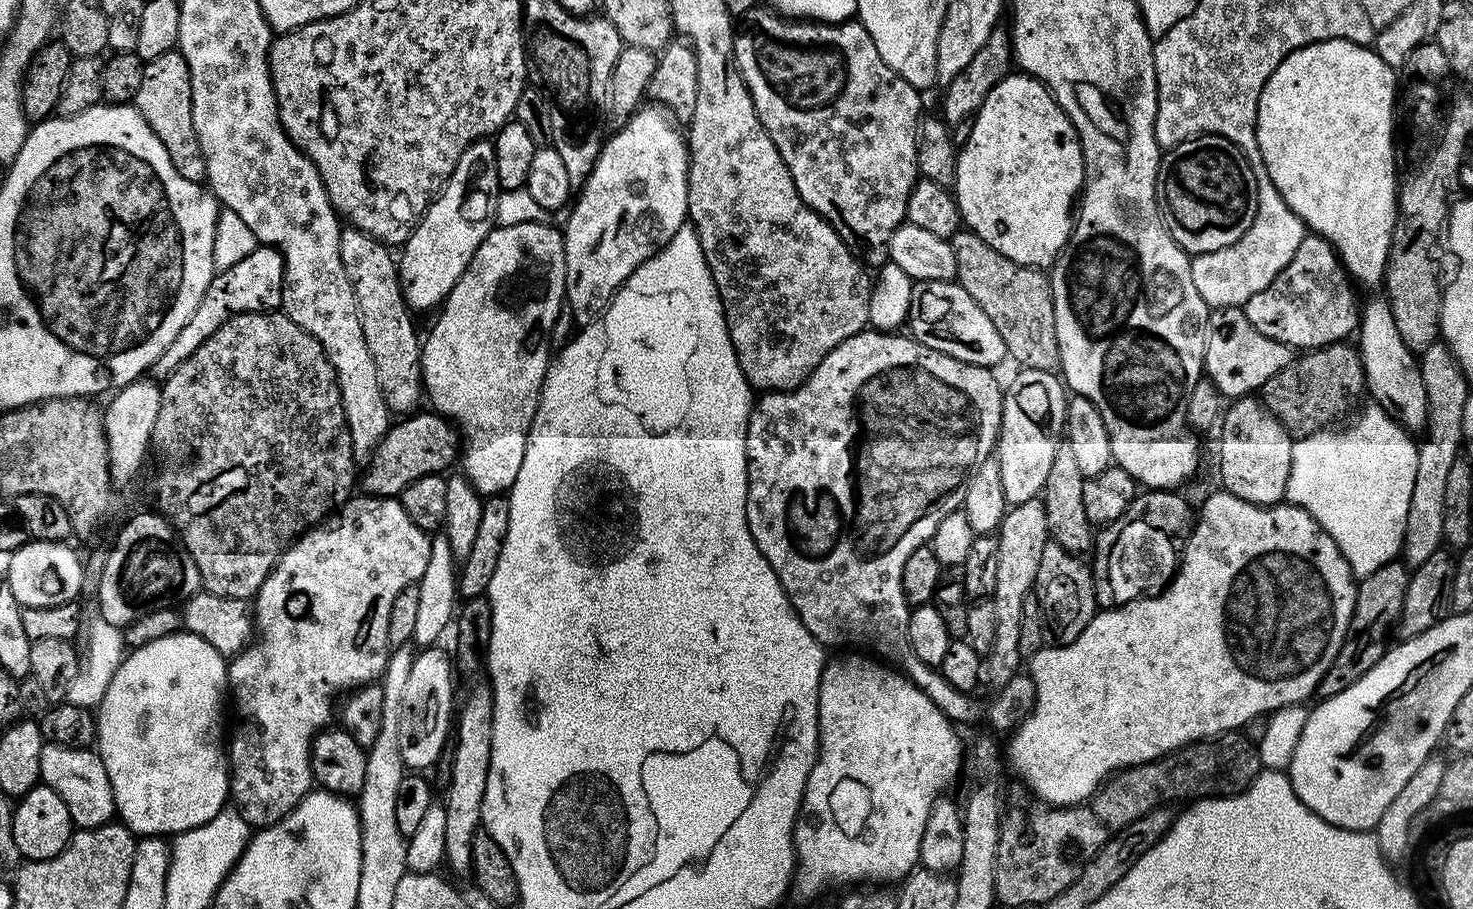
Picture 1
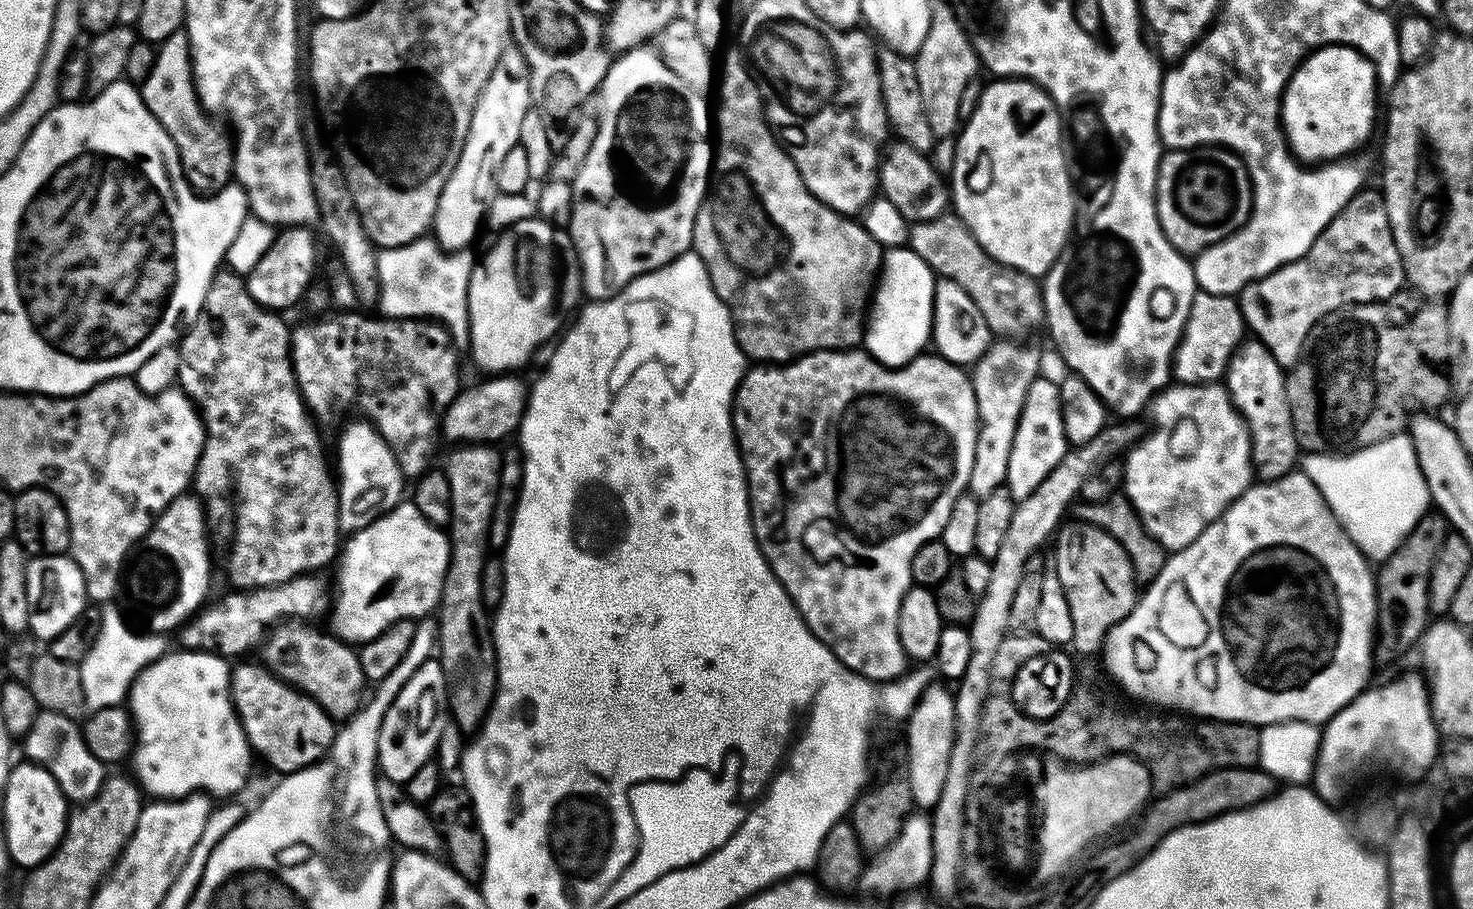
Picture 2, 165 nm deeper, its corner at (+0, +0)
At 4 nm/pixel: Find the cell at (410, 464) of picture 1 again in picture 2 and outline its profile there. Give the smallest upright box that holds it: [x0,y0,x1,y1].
[438,374,526,442]

